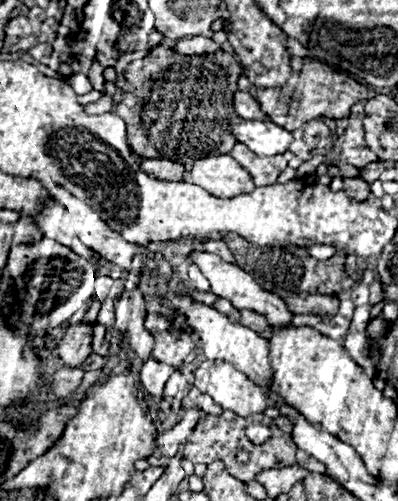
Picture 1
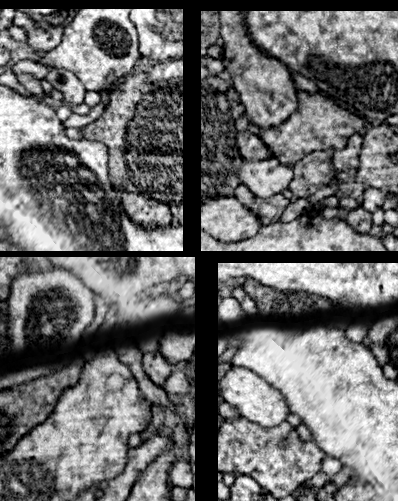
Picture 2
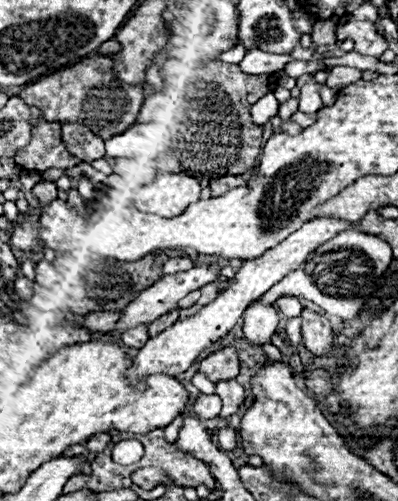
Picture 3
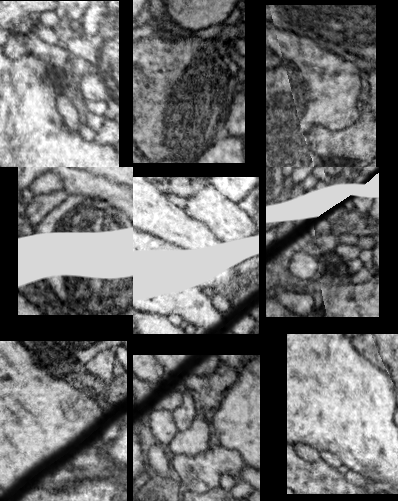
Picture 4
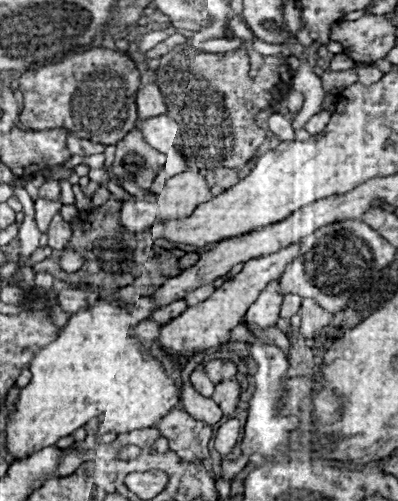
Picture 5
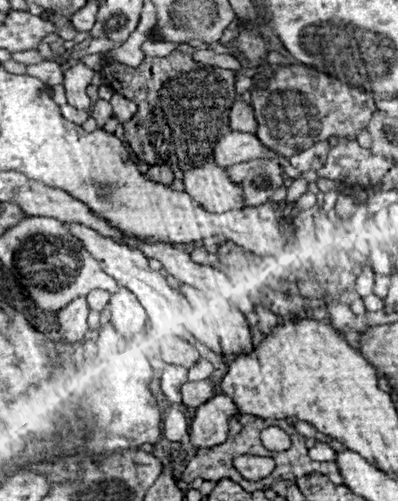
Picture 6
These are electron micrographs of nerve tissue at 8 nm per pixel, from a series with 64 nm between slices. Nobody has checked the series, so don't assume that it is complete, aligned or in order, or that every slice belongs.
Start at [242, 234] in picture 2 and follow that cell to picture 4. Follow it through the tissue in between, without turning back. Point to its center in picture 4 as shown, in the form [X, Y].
[226, 221]

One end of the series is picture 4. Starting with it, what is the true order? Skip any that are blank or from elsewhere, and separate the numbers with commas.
4, 5, 6, 3, 1, 2

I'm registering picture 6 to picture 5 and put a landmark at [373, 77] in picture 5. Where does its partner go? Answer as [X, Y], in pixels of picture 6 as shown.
[14, 70]

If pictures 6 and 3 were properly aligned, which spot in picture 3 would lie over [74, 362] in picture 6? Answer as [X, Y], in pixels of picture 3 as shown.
[313, 364]

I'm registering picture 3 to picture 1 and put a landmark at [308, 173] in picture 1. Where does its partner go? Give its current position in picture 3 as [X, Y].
[90, 176]

